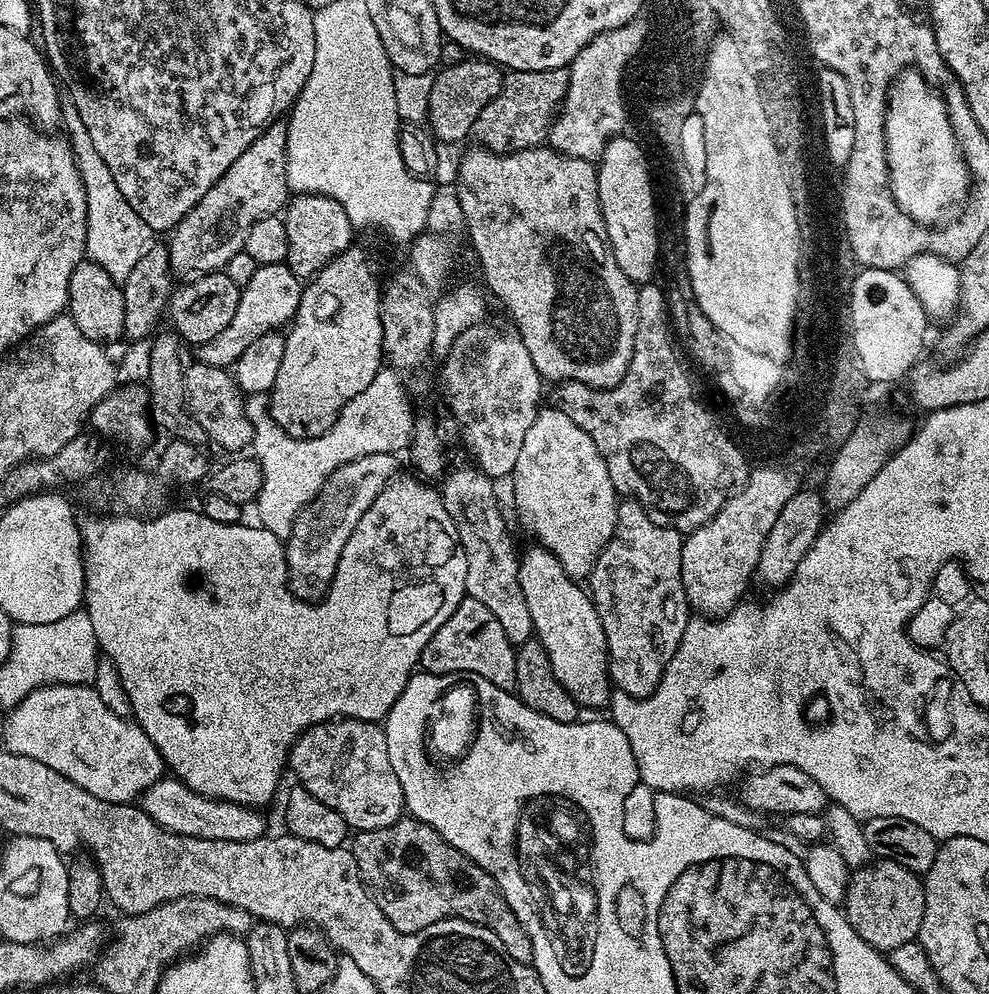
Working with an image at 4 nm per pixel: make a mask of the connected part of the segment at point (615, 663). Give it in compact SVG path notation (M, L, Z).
M624 498L616 505L616 525L614 526L614 534L610 538L608 545L598 554L598 558L592 567L592 573L586 577L587 591L590 593L594 606L598 610L598 618L602 622L602 630L606 634L606 646L608 647L608 675L611 683L614 685L615 691L624 692L628 696L633 696L639 700L645 700L650 694L654 694L658 682L662 682L662 674L666 670L670 658L674 658L674 654L682 642L682 634L686 630L686 626L690 619L690 609L688 607L688 599L686 598L686 590L682 586L683 545L684 536L676 528L668 528L664 524L654 522L648 517L648 511L643 508L640 503L636 500Z

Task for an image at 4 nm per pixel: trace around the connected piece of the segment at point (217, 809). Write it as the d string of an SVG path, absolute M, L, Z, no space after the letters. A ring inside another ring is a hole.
M162 778L150 785L144 791L142 807L155 824L176 836L193 836L222 842L250 842L269 831L263 811L229 800L211 800L209 796L199 796L178 778Z

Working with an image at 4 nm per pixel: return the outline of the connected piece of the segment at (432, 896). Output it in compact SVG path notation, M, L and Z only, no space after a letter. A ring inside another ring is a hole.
M401 818L394 822L392 826L385 826L382 829L357 831L350 840L351 851L356 854L360 878L364 882L364 887L372 893L372 899L390 918L390 922L400 932L417 932L426 926L434 926L434 922L443 920L465 920L474 922L502 938L502 946L506 946L506 954L514 958L514 962L531 964L534 958L534 946L514 910L506 902L506 898L500 892L499 886L494 882L482 866L478 866L466 854L454 850L450 842L438 834L430 826L423 824L421 820L415 818Z

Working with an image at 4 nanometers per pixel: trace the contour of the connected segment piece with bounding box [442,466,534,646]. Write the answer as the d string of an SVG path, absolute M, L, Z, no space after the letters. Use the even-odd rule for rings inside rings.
M478 467L456 468L443 477L442 495L446 514L458 530L460 544L466 554L465 593L471 599L482 602L494 618L498 618L506 638L512 645L519 646L533 639L530 606L526 606L526 594L522 594L522 582L518 578L520 558L518 547L508 537L508 524L504 512L496 505L496 488L493 477Z

